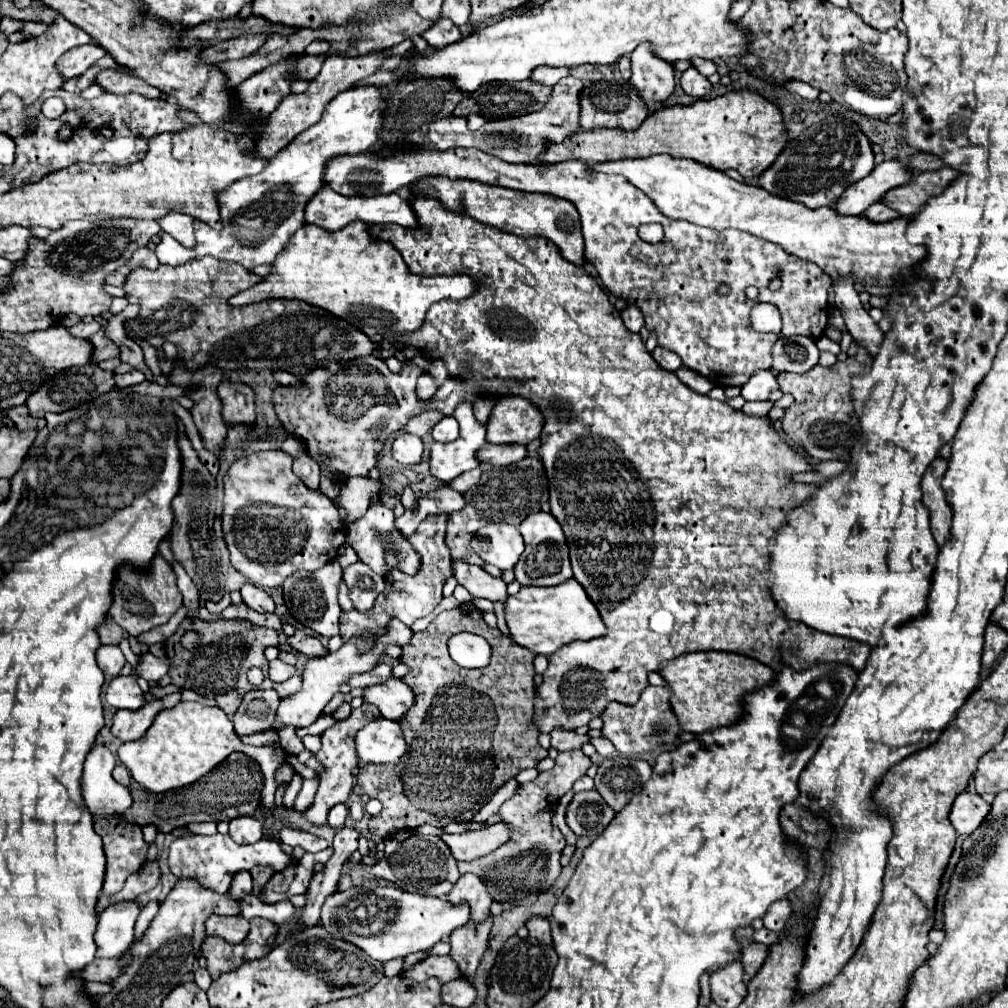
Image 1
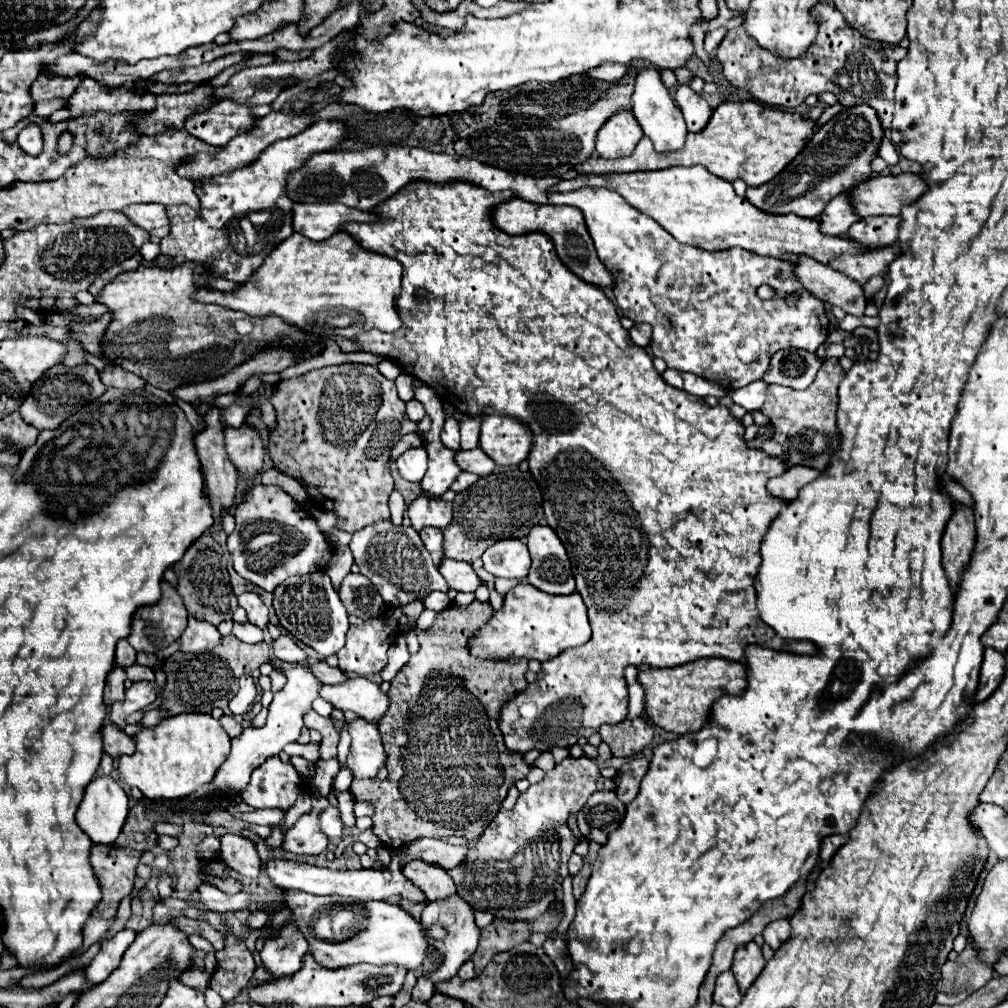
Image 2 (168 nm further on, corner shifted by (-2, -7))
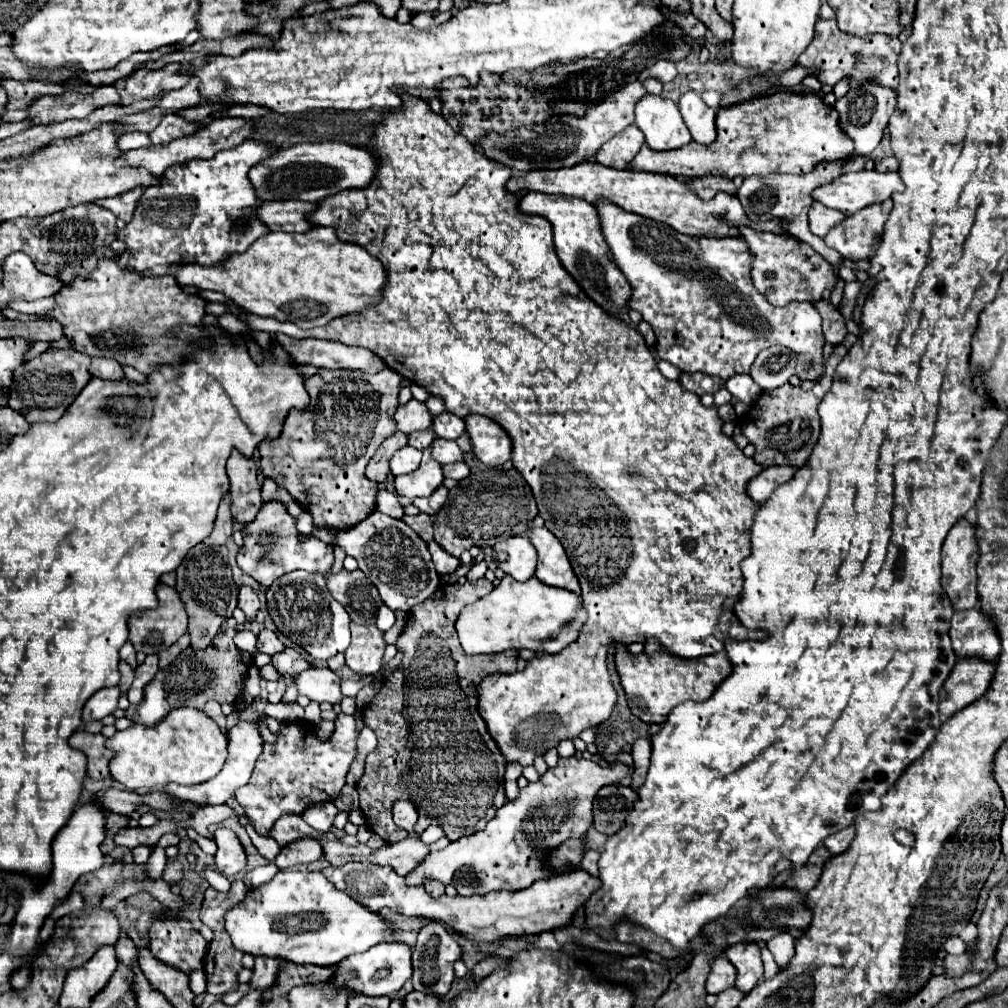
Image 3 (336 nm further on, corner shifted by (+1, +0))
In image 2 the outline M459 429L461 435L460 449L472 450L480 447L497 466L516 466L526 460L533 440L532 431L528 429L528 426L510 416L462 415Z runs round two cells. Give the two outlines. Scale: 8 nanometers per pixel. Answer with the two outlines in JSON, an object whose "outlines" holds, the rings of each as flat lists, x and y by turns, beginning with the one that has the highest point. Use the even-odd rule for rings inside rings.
{"outlines":[[[462,415,459,421,460,429,460,449,472,450,478,447,480,439,481,417]],[[482,415,478,447,497,466,516,466,526,460,532,431,510,416]]]}

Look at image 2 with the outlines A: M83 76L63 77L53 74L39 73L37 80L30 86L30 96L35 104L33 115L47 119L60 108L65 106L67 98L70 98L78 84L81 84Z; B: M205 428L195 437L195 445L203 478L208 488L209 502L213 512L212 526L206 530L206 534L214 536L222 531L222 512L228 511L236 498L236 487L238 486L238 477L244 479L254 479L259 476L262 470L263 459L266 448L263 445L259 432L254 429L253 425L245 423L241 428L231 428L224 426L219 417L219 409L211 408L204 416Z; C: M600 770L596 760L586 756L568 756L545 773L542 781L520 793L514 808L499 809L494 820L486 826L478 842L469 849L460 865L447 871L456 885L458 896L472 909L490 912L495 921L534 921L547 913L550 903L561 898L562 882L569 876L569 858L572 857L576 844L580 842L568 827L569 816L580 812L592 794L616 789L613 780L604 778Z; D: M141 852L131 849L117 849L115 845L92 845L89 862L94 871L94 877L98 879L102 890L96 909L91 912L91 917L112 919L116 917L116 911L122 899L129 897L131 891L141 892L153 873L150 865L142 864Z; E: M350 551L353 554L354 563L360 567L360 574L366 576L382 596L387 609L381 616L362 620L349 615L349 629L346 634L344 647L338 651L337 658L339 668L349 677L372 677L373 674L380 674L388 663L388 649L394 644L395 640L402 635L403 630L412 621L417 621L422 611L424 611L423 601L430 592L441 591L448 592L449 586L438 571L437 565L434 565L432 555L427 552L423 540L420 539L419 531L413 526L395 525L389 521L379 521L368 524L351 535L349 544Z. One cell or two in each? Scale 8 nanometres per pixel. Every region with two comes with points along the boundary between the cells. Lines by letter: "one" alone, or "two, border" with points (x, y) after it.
A: two, border (66, 99), (54, 97), (35, 102)
B: two, border (224, 426), (222, 430), (225, 450), (239, 475)
C: one
D: two, border (140, 862), (135, 868), (134, 888)
E: two, border (422, 601), (415, 599), (409, 603), (387, 607)

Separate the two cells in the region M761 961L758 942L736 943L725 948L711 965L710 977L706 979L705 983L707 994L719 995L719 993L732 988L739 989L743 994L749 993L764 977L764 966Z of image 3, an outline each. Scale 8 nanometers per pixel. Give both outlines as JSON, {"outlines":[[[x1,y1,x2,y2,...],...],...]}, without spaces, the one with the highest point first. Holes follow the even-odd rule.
{"outlines":[[[758,942,736,943,725,948,723,956,727,957,731,964,737,970,737,978,735,980,735,988,743,992,749,993,759,980,764,977,764,966,761,962,761,952]],[[723,954,717,955,717,959,711,965,710,977,706,979,707,994,719,995,723,991,735,988,737,970,731,961]]]}

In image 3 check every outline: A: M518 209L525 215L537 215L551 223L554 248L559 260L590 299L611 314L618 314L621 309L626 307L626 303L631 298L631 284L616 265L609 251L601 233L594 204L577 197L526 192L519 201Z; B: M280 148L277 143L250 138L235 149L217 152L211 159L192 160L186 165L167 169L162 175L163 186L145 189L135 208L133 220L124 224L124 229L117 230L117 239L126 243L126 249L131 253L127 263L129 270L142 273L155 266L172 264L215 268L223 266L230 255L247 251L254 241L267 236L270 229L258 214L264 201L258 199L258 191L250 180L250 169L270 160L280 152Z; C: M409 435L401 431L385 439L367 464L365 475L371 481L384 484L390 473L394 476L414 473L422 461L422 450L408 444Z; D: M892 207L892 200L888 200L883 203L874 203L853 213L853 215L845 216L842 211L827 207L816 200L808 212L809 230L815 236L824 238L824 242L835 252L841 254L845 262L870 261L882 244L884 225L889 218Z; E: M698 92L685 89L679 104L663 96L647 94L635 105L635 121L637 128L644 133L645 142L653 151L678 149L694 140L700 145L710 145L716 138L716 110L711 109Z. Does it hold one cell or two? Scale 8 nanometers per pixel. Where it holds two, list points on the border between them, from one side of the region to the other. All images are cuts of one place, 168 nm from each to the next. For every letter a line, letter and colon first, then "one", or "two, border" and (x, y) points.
A: one
B: one
C: two, border (407, 444), (399, 448), (390, 458), (390, 472)
D: two, border (846, 218), (834, 226), (824, 237)
E: two, border (678, 106), (680, 115), (692, 139)

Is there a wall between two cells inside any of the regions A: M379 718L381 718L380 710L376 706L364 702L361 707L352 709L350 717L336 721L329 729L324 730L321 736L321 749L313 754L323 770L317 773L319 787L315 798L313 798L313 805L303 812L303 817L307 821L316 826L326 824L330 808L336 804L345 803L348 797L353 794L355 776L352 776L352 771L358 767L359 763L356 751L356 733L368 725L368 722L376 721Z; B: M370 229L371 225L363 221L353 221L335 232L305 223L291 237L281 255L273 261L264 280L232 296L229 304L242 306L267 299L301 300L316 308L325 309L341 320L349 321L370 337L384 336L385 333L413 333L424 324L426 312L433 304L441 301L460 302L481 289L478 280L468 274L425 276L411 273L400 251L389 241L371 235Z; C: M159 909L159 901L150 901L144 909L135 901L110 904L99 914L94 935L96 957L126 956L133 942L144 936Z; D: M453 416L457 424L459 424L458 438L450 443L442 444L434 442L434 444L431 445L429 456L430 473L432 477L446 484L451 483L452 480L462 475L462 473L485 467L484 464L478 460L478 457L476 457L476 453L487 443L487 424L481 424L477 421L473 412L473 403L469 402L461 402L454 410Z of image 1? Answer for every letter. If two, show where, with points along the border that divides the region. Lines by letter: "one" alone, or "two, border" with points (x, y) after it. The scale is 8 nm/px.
A: one
B: one
C: two, border (141, 909), (133, 925), (133, 941)
D: one

